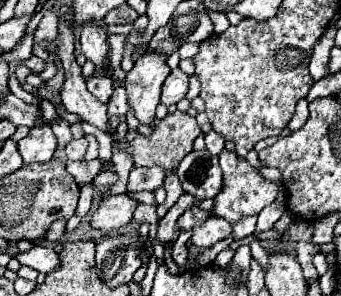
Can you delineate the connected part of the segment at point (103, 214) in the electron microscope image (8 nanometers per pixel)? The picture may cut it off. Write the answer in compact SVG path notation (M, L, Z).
M127 192L119 196L111 196L101 200L99 210L91 218L91 226L111 232L111 230L121 230L133 220L133 212L139 206L135 198L131 198Z

